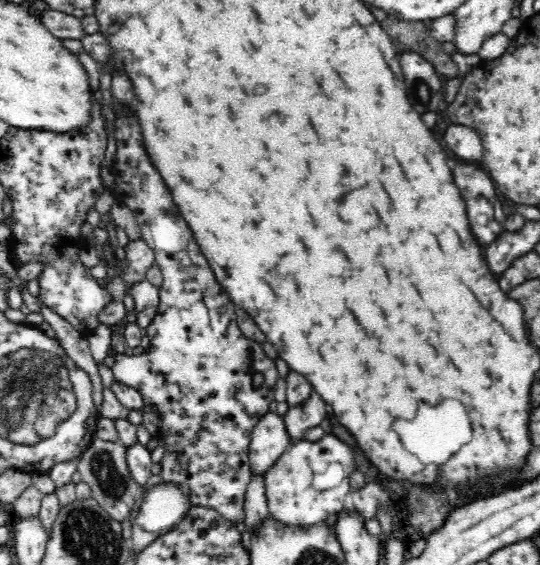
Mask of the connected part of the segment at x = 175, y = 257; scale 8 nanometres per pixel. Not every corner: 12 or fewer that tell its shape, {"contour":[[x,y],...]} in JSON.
{"contour":[[114,195],[162,274],[115,382],[159,417],[158,479],[245,521],[280,377],[173,203]]}

